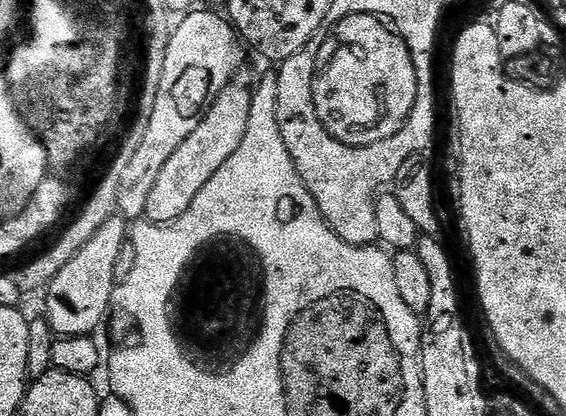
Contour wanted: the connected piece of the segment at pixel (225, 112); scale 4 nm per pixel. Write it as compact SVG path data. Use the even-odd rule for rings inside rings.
M229 82L216 95L200 119L198 130L194 130L194 134L190 134L190 138L186 138L186 142L182 142L174 154L170 154L166 166L162 166L158 174L158 183L154 185L154 191L146 202L143 219L152 224L169 224L182 218L182 214L190 210L190 202L198 198L198 190L202 190L202 186L206 186L206 182L210 182L210 178L222 170L226 158L230 158L230 154L242 146L242 138L246 138L246 122L250 122L252 92L236 83Z

